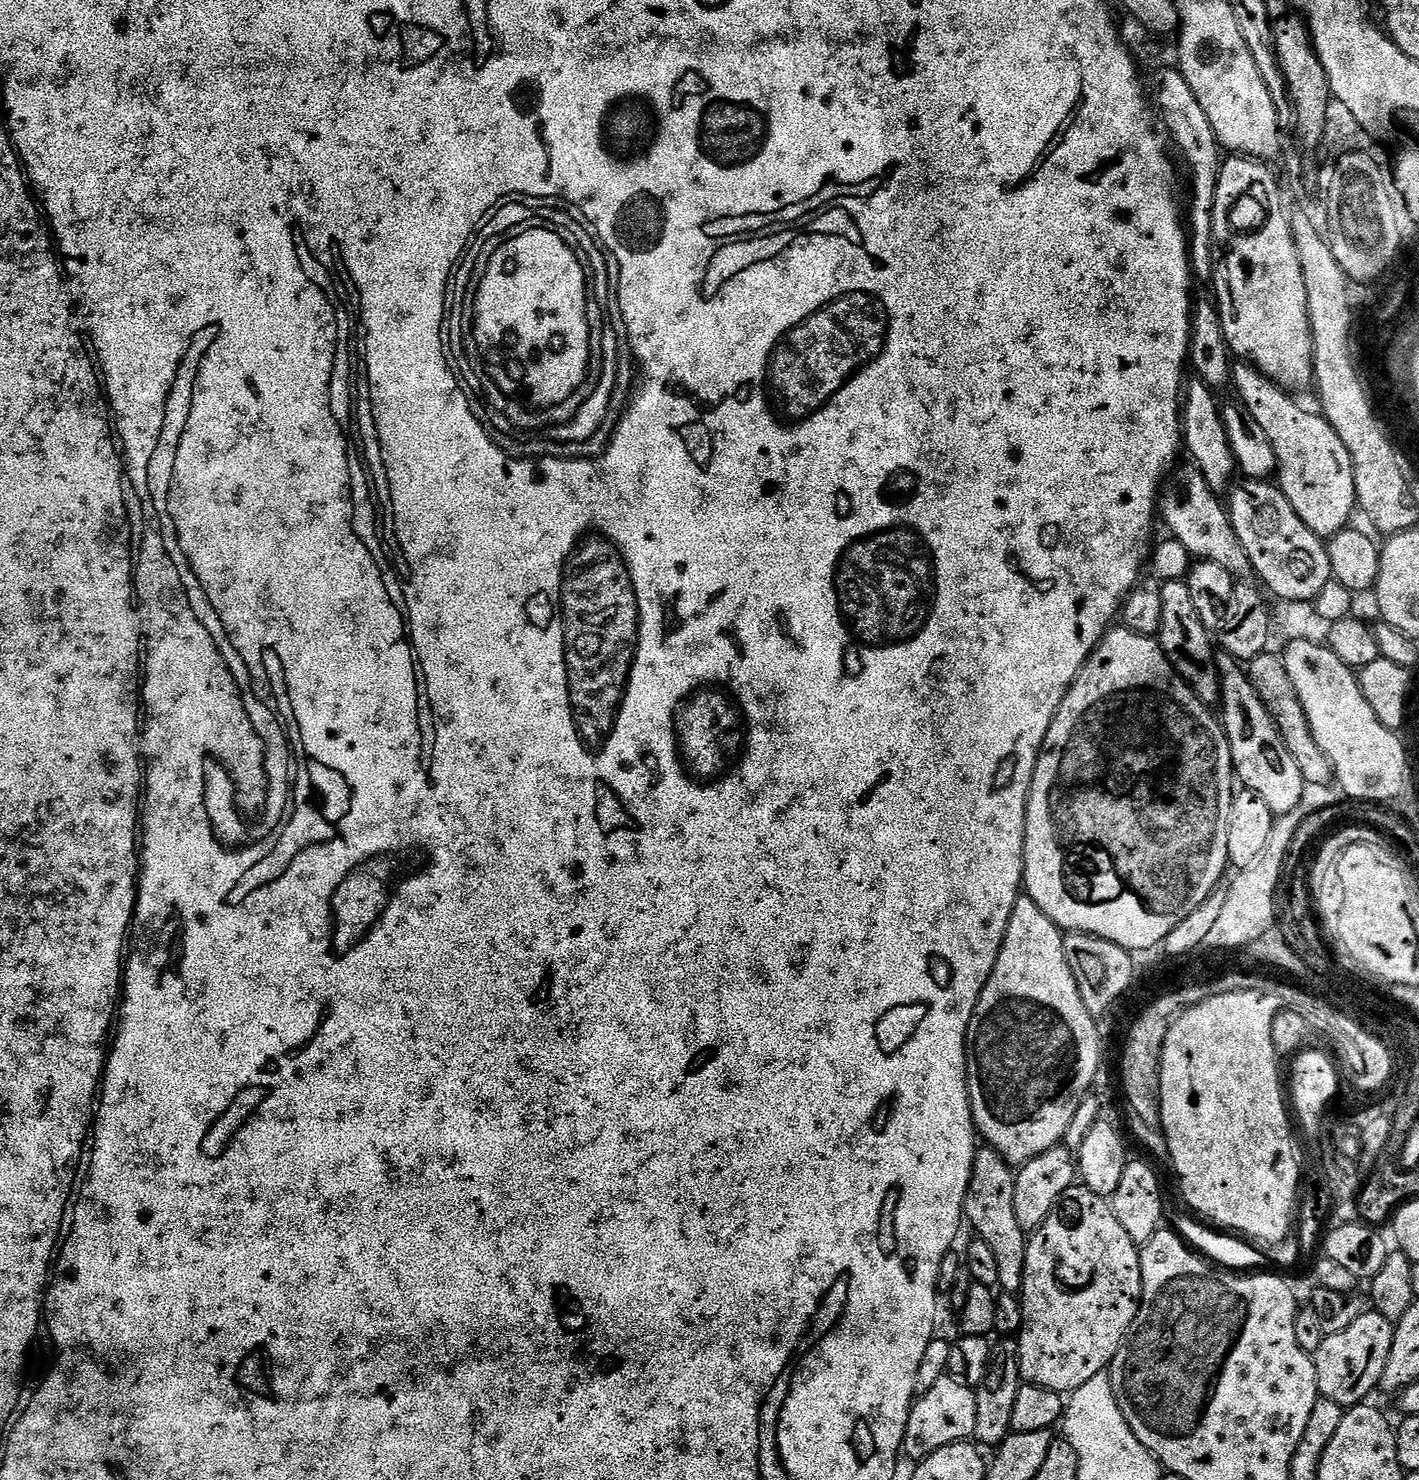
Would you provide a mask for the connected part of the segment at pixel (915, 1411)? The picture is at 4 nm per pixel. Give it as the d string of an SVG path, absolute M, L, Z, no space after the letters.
M945 1374L913 1403L904 1431L903 1455L908 1455L912 1462L919 1462L946 1446L971 1441L974 1437L974 1418L977 1416L975 1391Z

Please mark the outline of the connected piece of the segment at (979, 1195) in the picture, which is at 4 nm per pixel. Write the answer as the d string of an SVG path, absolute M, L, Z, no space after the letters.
M984 1146L977 1151L972 1166L972 1177L968 1182L968 1193L964 1203L964 1220L972 1223L979 1239L990 1246L994 1262L998 1262L998 1285L1003 1293L1019 1293L1024 1282L1024 1263L1028 1242L1025 1229L1020 1227L1014 1206L1016 1178L1013 1169L997 1152Z

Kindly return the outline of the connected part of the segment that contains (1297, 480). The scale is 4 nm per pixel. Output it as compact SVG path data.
M1240 362L1231 369L1230 380L1236 383L1236 392L1240 403L1244 404L1250 414L1254 414L1255 420L1262 425L1262 430L1266 430L1266 438L1274 446L1276 463L1278 465L1278 486L1286 494L1290 506L1314 530L1314 534L1321 538L1331 538L1337 536L1342 529L1349 527L1352 511L1357 511L1356 503L1356 483L1354 482L1354 470L1352 469L1352 459L1350 450L1338 438L1338 434L1331 424L1324 419L1323 415L1307 412L1304 408L1299 408L1295 404L1293 397L1283 388L1278 388L1272 380L1266 379L1255 366Z

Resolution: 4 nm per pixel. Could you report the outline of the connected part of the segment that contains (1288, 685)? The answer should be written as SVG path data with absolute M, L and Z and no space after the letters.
M1265 650L1261 656L1255 656L1252 660L1247 661L1246 671L1258 698L1266 706L1272 721L1276 723L1276 729L1280 732L1286 750L1290 750L1290 758L1294 758L1294 762L1298 762L1298 770L1302 770L1304 783L1332 784L1334 780L1332 764L1314 742L1308 719L1302 710L1302 702L1294 690L1294 682L1290 682L1290 678L1286 674L1283 655L1276 653L1275 656L1272 650Z

